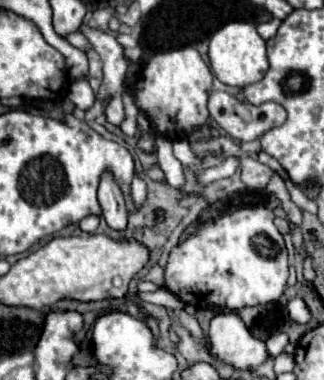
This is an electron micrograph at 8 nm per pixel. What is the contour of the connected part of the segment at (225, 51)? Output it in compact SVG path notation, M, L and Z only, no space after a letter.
M230 22L222 26L212 38L210 38L210 66L216 74L216 78L228 86L244 88L250 84L260 82L260 78L268 70L268 58L266 58L266 40L256 32L256 26L252 22Z

